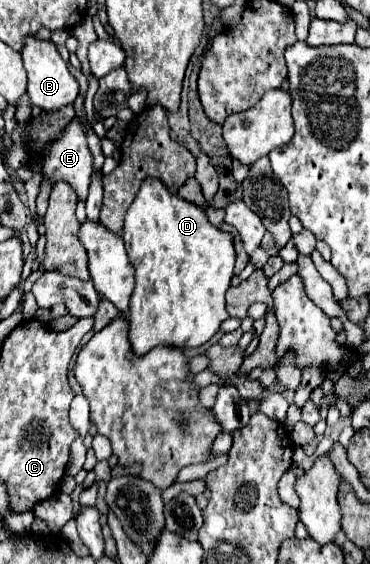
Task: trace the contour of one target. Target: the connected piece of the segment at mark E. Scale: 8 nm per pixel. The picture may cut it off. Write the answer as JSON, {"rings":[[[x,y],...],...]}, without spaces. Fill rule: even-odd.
{"rings":[[[74,117],[70,121],[68,127],[64,127],[64,133],[60,133],[60,137],[48,145],[48,149],[44,151],[44,167],[42,167],[42,175],[50,177],[54,183],[64,179],[68,181],[74,191],[78,193],[78,199],[86,199],[88,195],[88,187],[90,187],[90,173],[92,173],[92,151],[88,147],[86,141],[86,131],[88,131],[90,121],[84,123],[82,117]]]}

